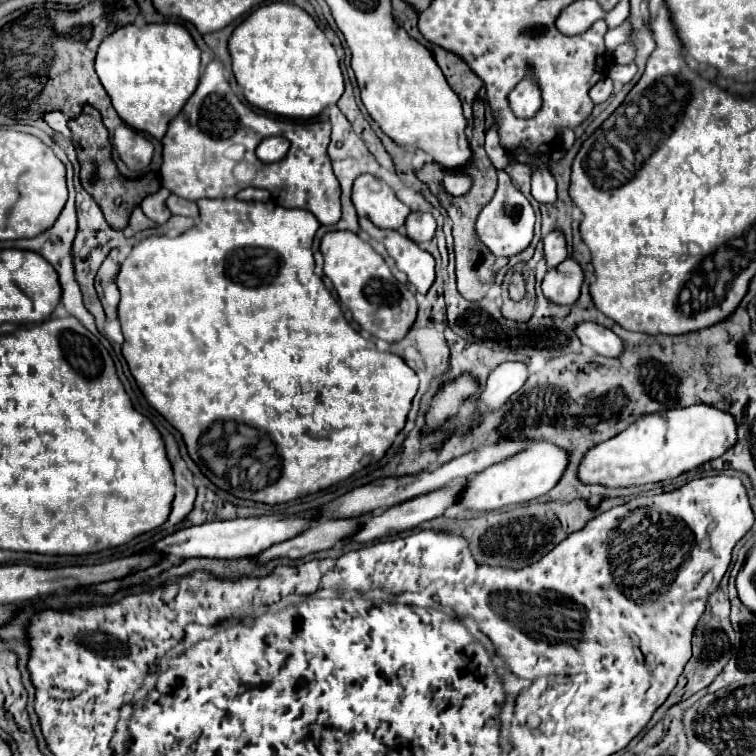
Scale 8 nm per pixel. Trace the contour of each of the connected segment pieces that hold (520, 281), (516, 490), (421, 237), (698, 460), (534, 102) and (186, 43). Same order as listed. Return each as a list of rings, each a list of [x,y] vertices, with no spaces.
[[[513,272],[511,284],[509,284],[509,294],[513,300],[521,300],[525,296],[525,278],[519,272]]]
[[[547,442],[529,444],[525,450],[513,454],[513,456],[485,468],[483,472],[475,474],[473,478],[469,478],[467,484],[463,486],[457,502],[463,508],[473,510],[473,512],[499,510],[505,506],[531,502],[531,500],[547,494],[559,482],[559,476],[563,474],[567,460],[569,460],[569,454],[563,452],[563,448],[555,448],[553,444],[547,444]]]
[[[411,212],[405,224],[405,230],[413,242],[421,244],[421,242],[429,242],[435,236],[437,222],[429,212]]]
[[[693,404],[665,412],[645,414],[627,430],[593,446],[577,468],[583,484],[601,484],[607,488],[627,488],[655,484],[677,478],[709,460],[723,456],[737,442],[737,422],[729,412],[715,406]]]
[[[527,74],[527,78],[517,84],[517,88],[509,94],[509,104],[513,114],[519,118],[531,118],[537,114],[541,108],[541,90],[535,76]]]
[[[127,24],[117,28],[117,32],[111,32],[99,46],[97,58],[95,58],[95,72],[107,90],[113,108],[117,110],[119,118],[135,128],[137,132],[147,132],[155,140],[161,140],[167,132],[169,122],[181,112],[189,96],[195,92],[201,76],[199,66],[201,50],[193,42],[191,34],[181,24],[147,24],[143,28],[137,28],[135,24]]]

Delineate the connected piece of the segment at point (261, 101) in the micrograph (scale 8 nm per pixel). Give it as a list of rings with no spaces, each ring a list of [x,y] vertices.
[[[273,2],[253,10],[229,38],[231,68],[245,100],[269,114],[309,120],[343,94],[343,74],[335,48],[317,22],[295,4]]]

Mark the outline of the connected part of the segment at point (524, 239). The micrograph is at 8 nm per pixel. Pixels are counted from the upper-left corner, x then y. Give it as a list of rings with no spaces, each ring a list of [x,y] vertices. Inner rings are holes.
[[[497,170],[499,174],[499,188],[491,202],[481,210],[477,218],[477,236],[481,242],[497,256],[513,256],[521,250],[525,250],[533,238],[533,224],[535,224],[535,212],[529,200],[511,186],[511,178],[505,170]]]

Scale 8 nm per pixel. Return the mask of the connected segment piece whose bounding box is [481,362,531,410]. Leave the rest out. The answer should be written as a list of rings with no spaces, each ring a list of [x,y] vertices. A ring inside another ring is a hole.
[[[503,362],[499,368],[495,368],[481,392],[481,402],[489,406],[489,410],[501,408],[501,404],[517,392],[527,378],[531,376],[527,364],[523,362]]]

